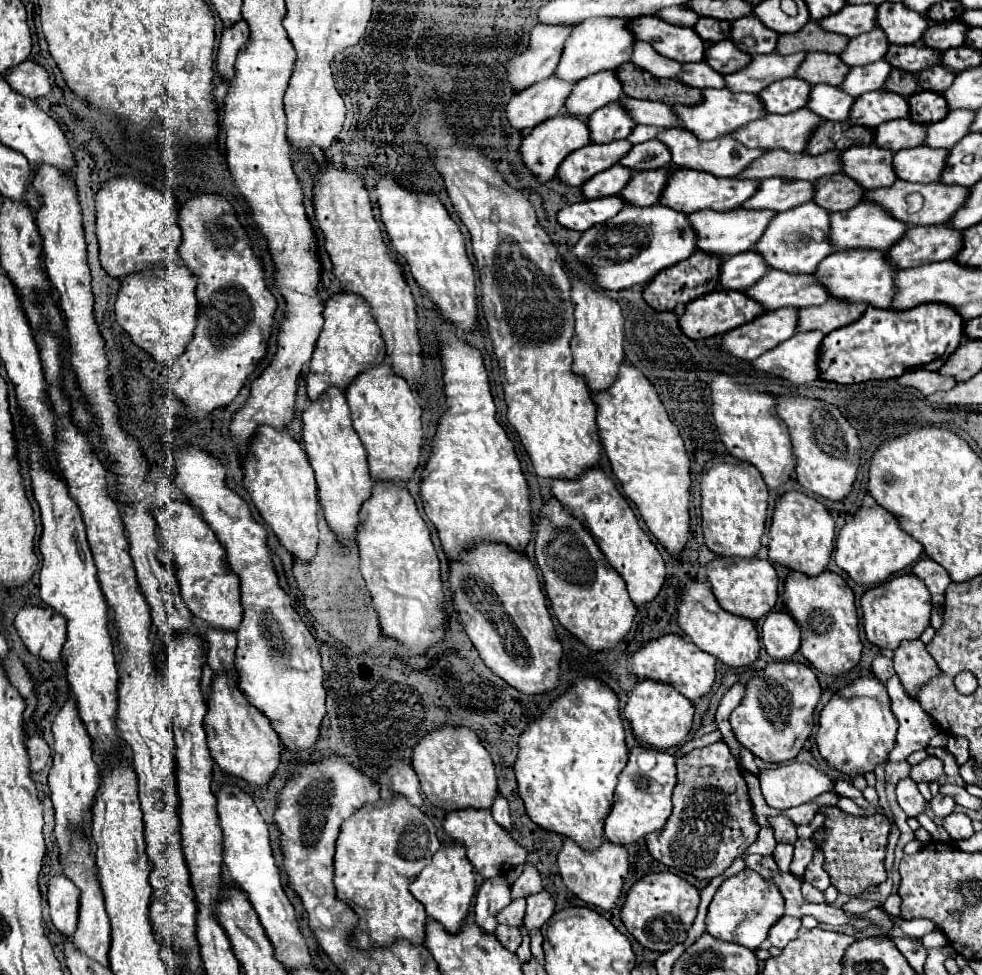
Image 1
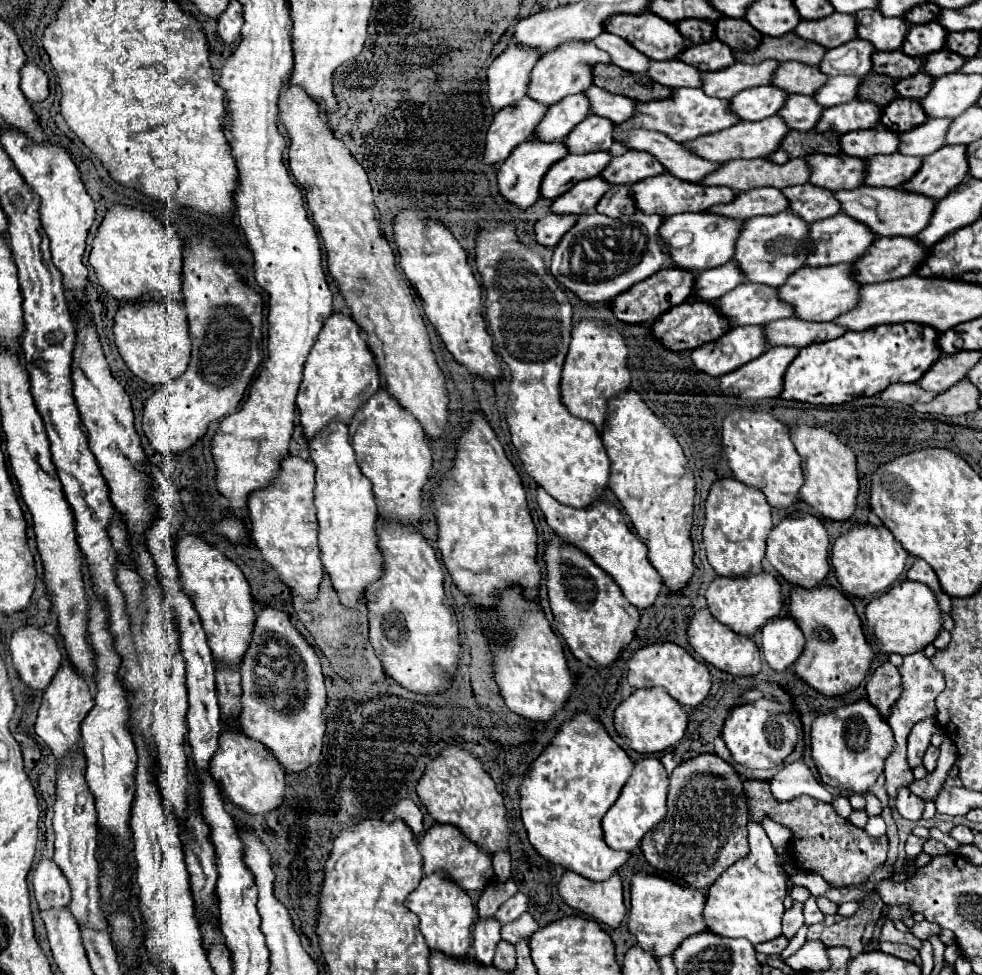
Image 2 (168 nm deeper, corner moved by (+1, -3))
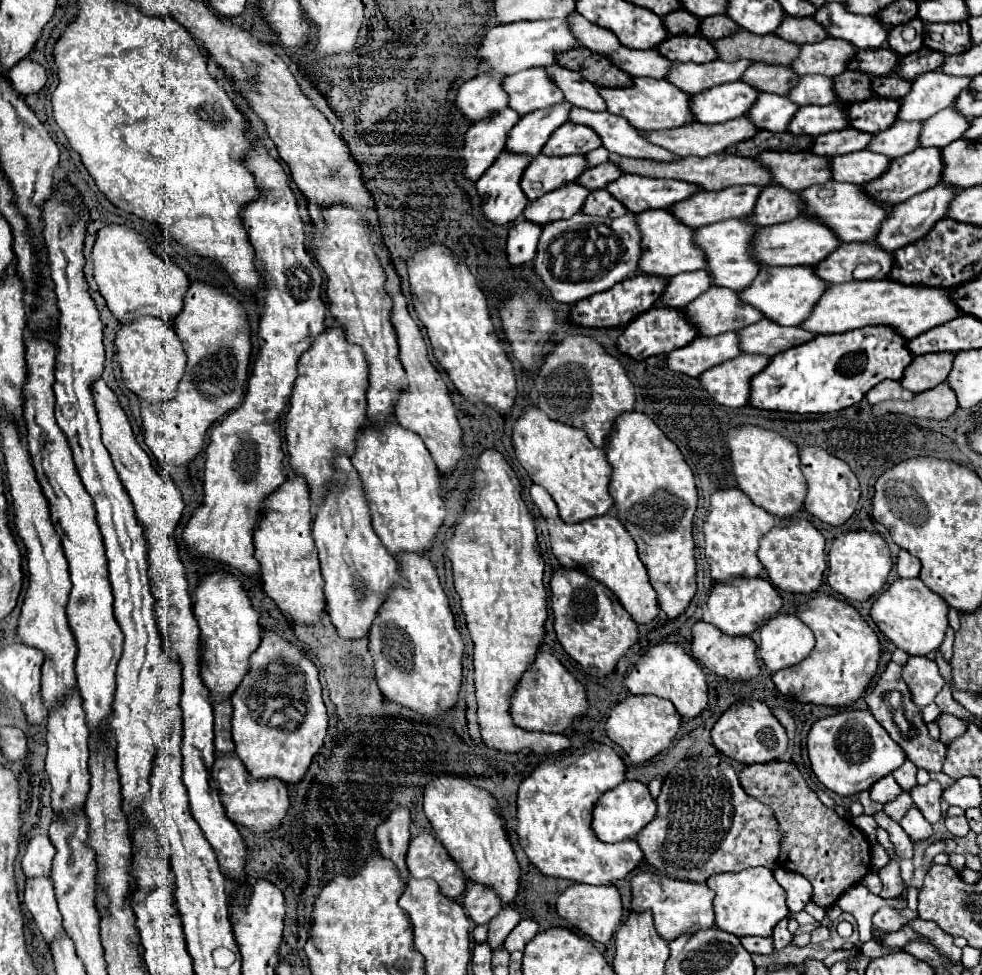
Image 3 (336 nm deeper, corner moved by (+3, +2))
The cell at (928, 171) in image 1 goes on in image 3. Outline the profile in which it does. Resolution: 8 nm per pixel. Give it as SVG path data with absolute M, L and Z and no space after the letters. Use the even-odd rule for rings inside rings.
M862 149L862 151L854 151L850 155L828 157L828 163L830 163L834 181L864 185L864 183L880 177L882 171L888 169L890 159Z

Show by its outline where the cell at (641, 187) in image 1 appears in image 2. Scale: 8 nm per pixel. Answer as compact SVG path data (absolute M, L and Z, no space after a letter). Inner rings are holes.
M616 184L616 186L610 188L608 194L602 196L602 200L598 202L596 210L600 214L610 216L610 218L620 218L624 214L634 214L638 208L634 204L634 196L630 192L630 186Z

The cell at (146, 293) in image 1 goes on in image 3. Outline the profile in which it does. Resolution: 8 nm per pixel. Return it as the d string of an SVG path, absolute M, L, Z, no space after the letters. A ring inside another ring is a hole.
M152 317L136 319L130 325L120 325L114 343L118 349L116 355L122 371L122 381L132 393L140 397L142 403L146 405L168 403L176 397L178 383L186 367L186 355L170 323Z

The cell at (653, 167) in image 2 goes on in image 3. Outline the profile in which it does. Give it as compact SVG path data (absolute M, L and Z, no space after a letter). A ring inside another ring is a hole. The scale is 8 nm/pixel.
M610 161L594 167L594 169L586 169L578 179L576 183L586 187L588 191L594 191L594 189L604 189L610 181L618 179L620 177L620 171L618 167L614 167Z

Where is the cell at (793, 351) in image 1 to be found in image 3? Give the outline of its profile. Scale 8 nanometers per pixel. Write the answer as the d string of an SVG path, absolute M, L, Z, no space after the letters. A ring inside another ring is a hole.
M740 353L708 371L698 379L710 397L726 407L742 407L750 397L750 377L760 373L768 365L770 357Z

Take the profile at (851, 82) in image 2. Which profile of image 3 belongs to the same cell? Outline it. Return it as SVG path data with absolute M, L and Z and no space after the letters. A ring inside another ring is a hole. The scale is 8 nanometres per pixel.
M802 75L788 99L796 105L830 105L836 101L834 91L830 91L830 77L824 75Z

